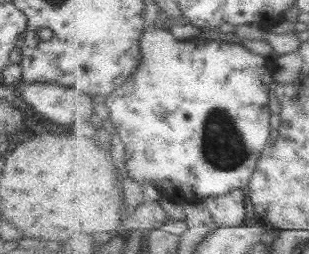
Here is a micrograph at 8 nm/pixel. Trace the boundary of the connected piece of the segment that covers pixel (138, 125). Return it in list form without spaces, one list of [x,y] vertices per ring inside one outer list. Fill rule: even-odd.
[[[151,26],[144,33],[142,39],[142,47],[144,51],[144,63],[141,68],[133,73],[133,77],[127,83],[119,87],[115,93],[106,97],[102,101],[103,112],[106,114],[106,119],[115,115],[115,125],[119,127],[126,147],[127,174],[133,176],[139,183],[147,186],[152,184],[163,195],[168,197],[173,202],[183,204],[185,202],[202,202],[206,198],[213,196],[224,196],[231,194],[233,190],[245,189],[250,187],[250,183],[254,179],[261,155],[264,154],[265,149],[271,141],[271,133],[273,133],[273,125],[271,125],[271,99],[273,99],[273,91],[277,85],[277,63],[274,55],[260,55],[239,44],[239,42],[226,42],[221,39],[211,40],[201,39],[197,45],[195,41],[181,41],[175,37],[170,27],[157,28]]]

